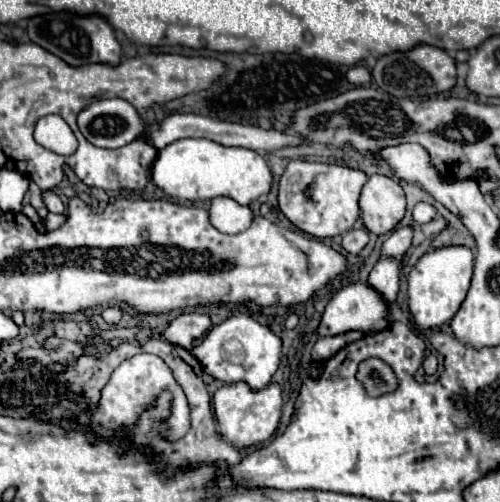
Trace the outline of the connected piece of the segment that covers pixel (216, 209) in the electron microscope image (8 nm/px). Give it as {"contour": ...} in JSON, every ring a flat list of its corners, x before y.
{"contour":[[214,198,208,214,210,224,224,234,238,234,252,222,252,210,248,206,240,206,232,198]]}

